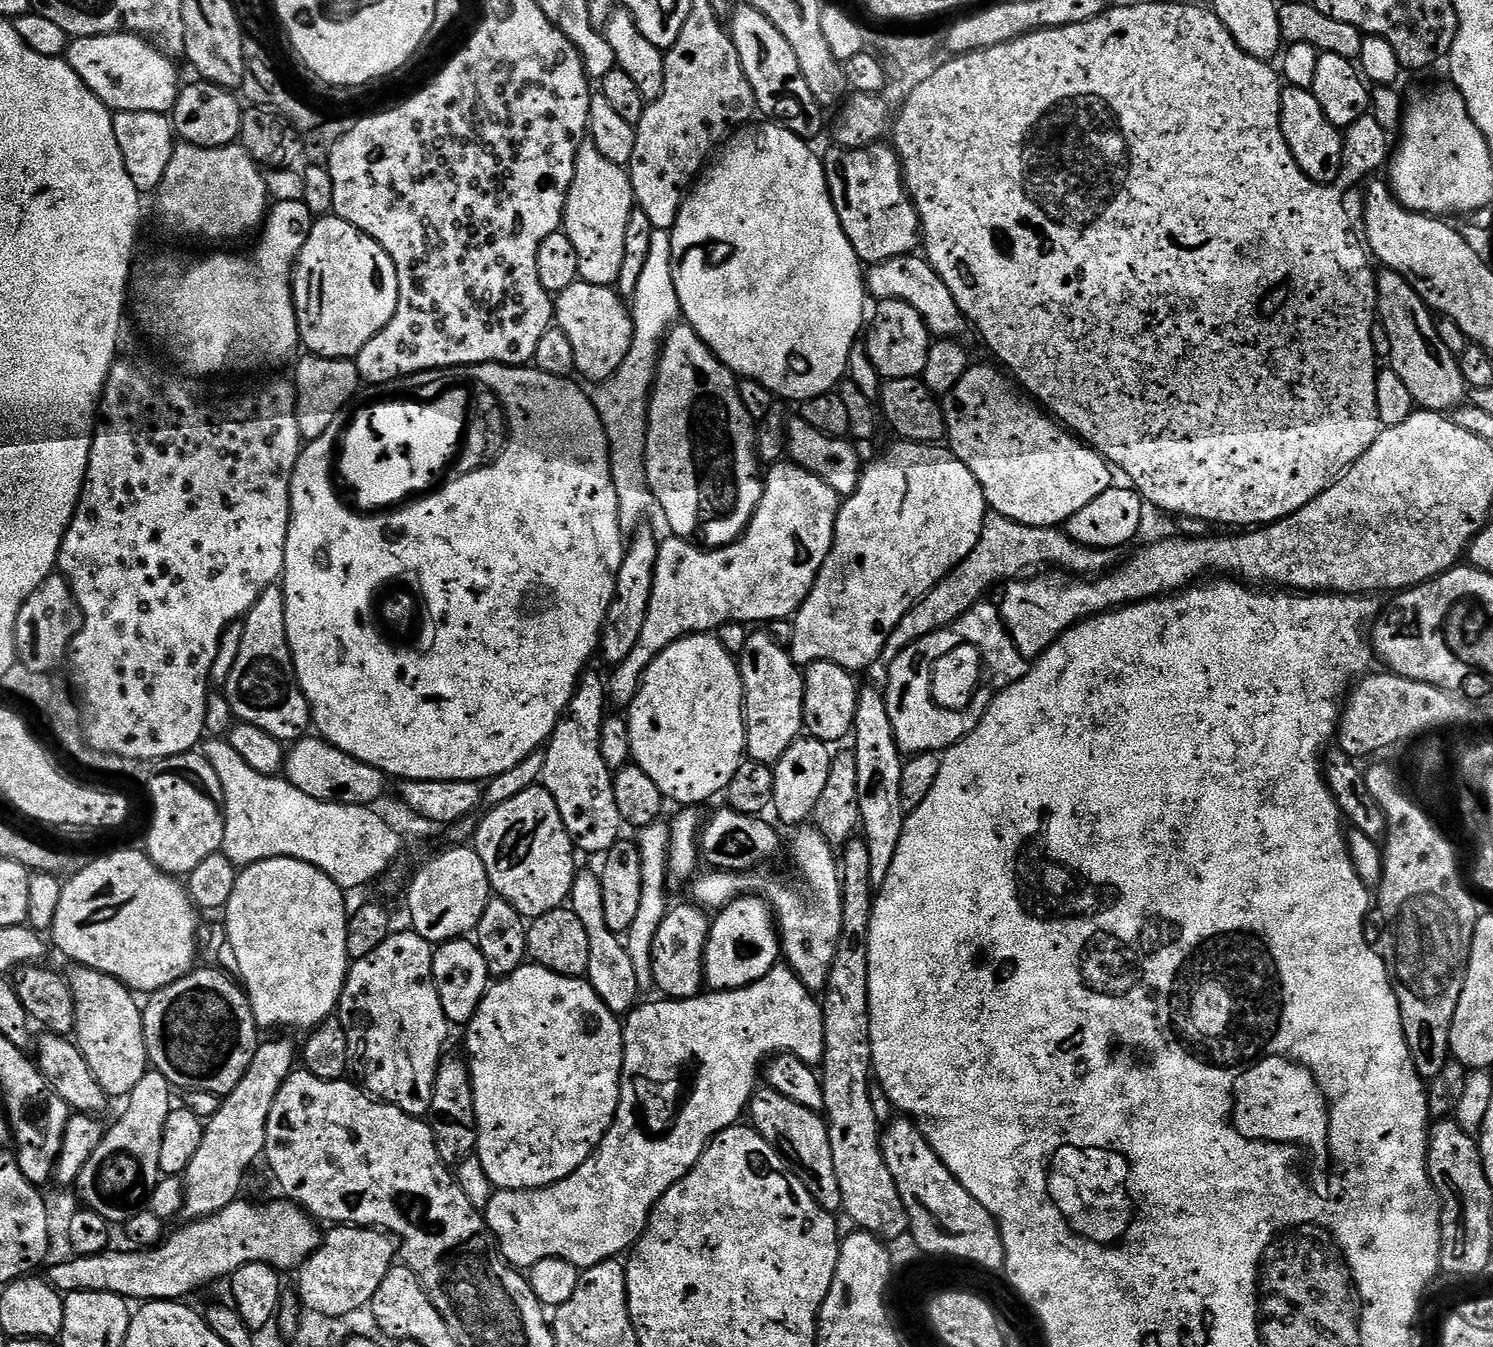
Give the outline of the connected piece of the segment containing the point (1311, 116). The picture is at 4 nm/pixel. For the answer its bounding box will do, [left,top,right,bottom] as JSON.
[1280,87,1342,185]

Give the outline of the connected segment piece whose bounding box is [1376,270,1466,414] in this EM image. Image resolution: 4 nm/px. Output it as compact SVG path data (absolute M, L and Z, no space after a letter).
M1384 270L1377 275L1376 315L1379 327L1384 328L1390 338L1387 359L1392 363L1391 371L1402 378L1406 390L1410 390L1413 401L1421 409L1448 414L1465 403L1466 385L1460 361L1454 353L1446 350L1446 342L1438 338L1433 313L1402 274Z

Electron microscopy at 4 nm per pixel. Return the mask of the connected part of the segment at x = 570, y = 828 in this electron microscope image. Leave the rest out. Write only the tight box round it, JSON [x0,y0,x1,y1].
[540,670,622,854]

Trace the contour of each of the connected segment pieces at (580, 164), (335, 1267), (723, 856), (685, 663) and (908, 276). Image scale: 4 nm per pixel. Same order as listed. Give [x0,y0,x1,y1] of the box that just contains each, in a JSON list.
[[562,142,634,285],[299,1226,394,1317],[700,806,780,872],[626,635,746,806],[866,254,966,337]]

